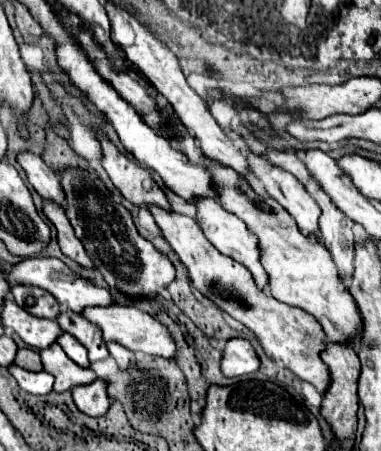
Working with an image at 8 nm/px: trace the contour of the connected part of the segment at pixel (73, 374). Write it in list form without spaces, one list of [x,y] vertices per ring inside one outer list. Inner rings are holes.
[[[54,343],[48,349],[42,349],[40,355],[42,355],[44,371],[52,373],[56,379],[54,391],[70,391],[76,385],[88,385],[98,379],[92,369],[82,369],[72,359],[68,359],[68,355],[62,351],[58,343]]]

